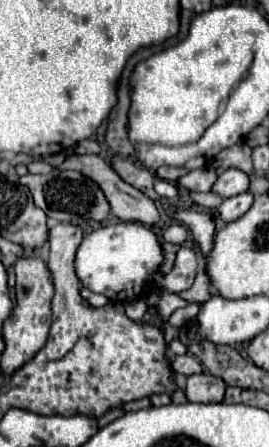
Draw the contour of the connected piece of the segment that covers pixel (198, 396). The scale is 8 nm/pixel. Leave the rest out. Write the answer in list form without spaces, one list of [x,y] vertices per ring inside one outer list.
[[[209,373],[191,375],[187,379],[187,399],[193,403],[219,403],[225,397],[227,383],[221,377],[213,377]]]

